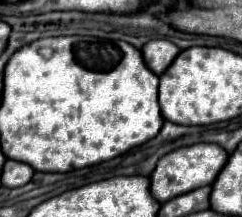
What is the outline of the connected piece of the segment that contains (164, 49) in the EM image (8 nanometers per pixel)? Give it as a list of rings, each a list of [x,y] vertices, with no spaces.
[[[153,39],[141,47],[143,59],[155,75],[161,75],[171,65],[171,61],[179,55],[179,51],[181,49],[167,39]]]

